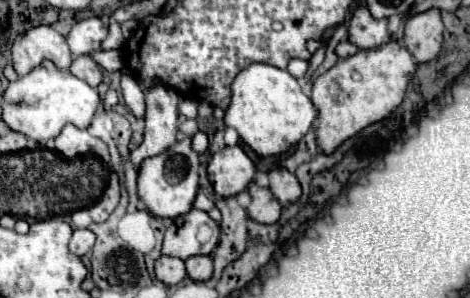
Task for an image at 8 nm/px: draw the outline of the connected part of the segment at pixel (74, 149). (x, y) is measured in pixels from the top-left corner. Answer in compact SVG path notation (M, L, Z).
M65 126L63 132L55 138L55 148L63 154L63 158L71 160L79 154L85 154L85 152L95 152L99 154L103 160L109 162L109 150L105 146L105 142L101 142L99 138L91 136L87 130L81 130L81 128L75 128L75 126Z

